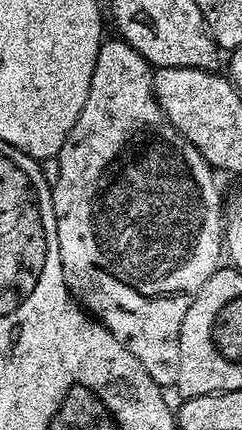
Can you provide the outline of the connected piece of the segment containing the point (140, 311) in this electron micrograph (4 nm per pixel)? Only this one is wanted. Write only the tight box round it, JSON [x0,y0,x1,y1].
[51,38,223,386]

